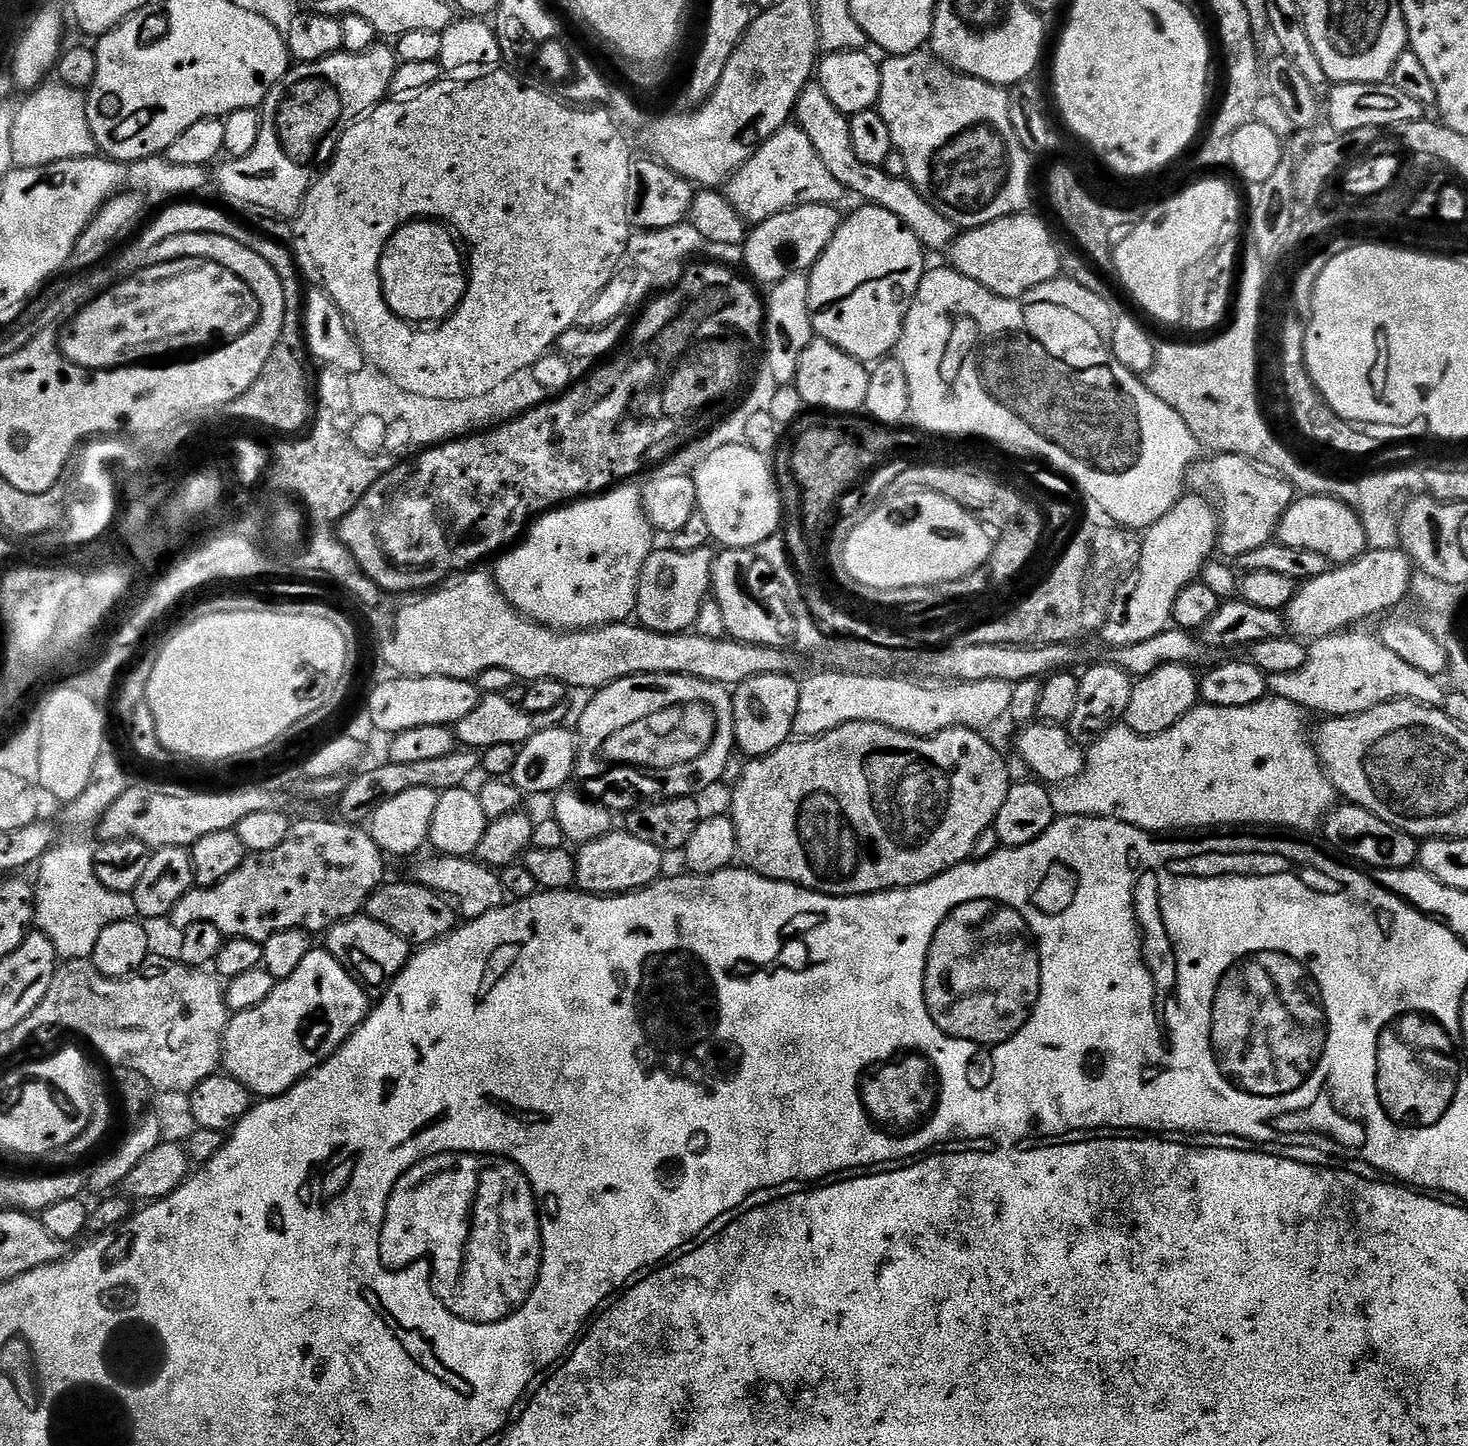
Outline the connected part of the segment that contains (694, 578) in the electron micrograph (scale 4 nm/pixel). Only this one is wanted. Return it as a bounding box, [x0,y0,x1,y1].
[635,548,714,633]

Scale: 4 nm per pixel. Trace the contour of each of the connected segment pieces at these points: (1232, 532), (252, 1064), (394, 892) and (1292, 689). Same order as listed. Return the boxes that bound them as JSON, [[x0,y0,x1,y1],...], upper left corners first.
[[1204,454,1294,558],[223,946,370,1098],[366,882,458,946],[1268,630,1446,718]]

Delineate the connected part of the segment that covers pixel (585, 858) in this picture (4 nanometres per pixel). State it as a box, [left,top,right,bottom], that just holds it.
[575,830,665,896]

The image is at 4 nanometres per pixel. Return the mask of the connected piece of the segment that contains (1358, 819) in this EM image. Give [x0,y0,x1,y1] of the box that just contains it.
[1322,803,1421,870]

